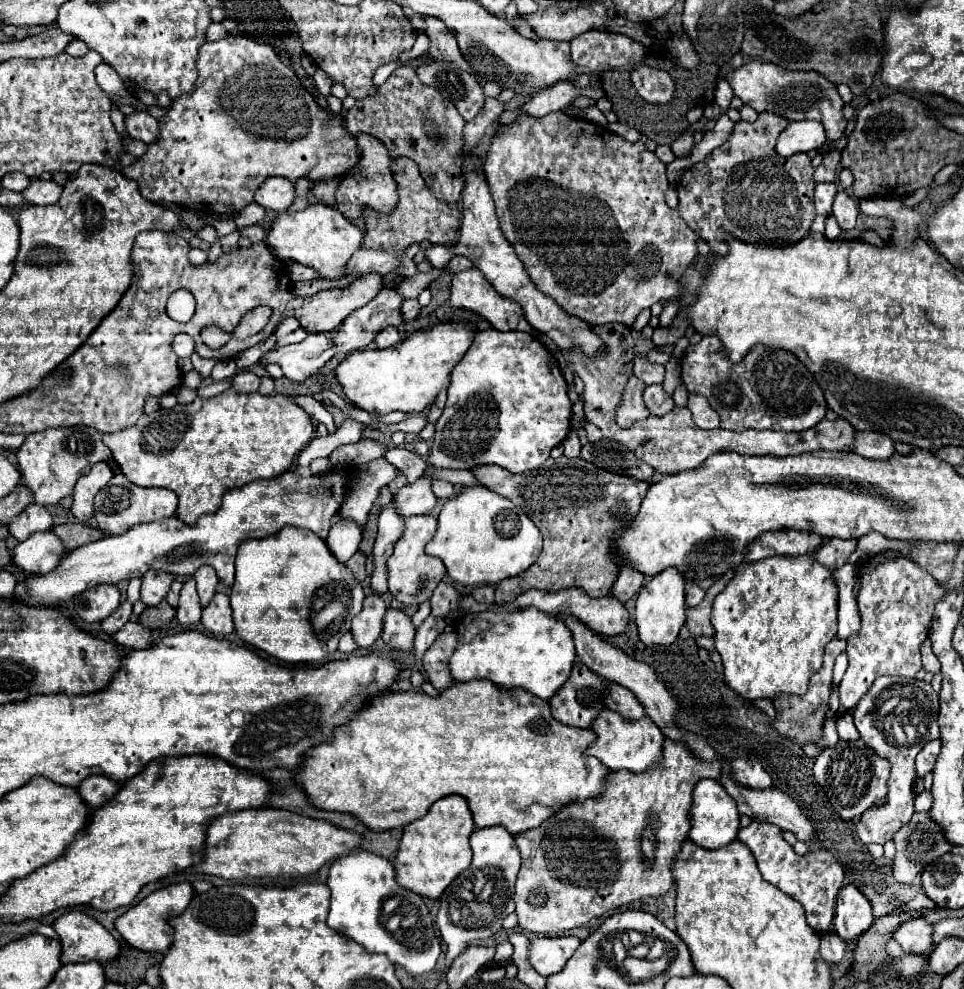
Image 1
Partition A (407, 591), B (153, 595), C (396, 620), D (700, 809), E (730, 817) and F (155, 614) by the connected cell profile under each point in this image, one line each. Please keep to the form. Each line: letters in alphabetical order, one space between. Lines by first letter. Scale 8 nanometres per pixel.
A
B
C
D E
F

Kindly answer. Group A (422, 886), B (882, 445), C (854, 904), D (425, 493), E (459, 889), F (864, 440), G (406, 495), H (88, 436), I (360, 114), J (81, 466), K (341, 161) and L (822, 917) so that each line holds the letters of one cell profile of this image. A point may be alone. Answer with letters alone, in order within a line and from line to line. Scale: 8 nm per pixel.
A
B F
C
D G
E
H J
I
K
L

